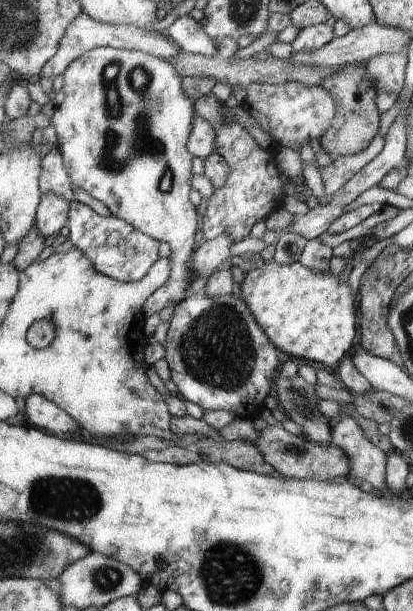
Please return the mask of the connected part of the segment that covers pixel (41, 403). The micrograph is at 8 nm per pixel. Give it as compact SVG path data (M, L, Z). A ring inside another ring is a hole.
M34 393L26 397L26 415L35 429L44 430L50 434L66 435L78 429L74 418L44 395Z

